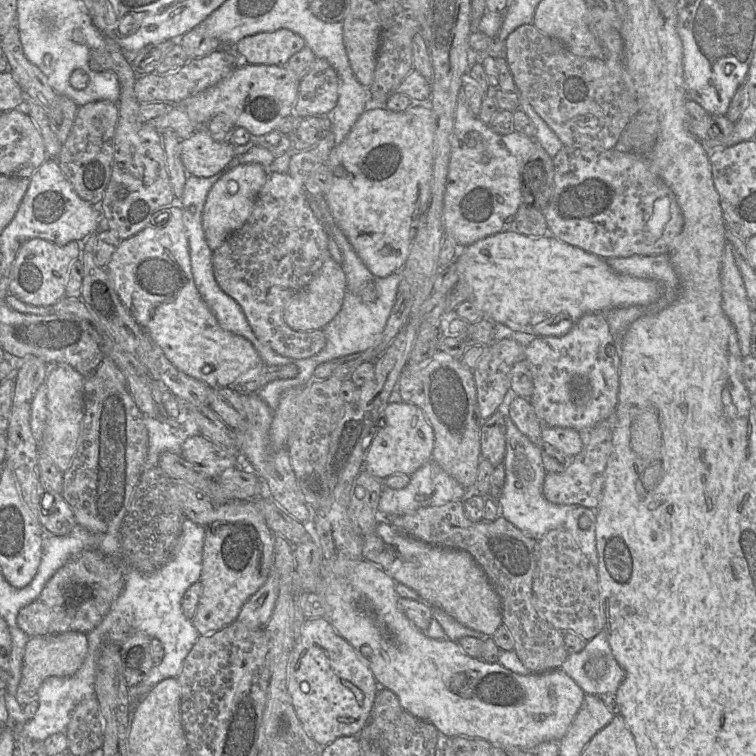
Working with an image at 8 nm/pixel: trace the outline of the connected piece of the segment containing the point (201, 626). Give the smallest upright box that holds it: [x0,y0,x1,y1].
[191,498,274,635]

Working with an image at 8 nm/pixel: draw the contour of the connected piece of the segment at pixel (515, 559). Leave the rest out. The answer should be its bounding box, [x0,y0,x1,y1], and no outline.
[384,501,568,673]

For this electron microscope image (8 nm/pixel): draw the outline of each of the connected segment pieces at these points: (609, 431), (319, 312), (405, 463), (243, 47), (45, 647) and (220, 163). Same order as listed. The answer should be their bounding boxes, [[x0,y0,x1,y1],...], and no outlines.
[[542,414,616,509],[284,256,345,332],[364,403,434,481],[235,28,305,66],[15,631,88,707],[181,128,234,178]]

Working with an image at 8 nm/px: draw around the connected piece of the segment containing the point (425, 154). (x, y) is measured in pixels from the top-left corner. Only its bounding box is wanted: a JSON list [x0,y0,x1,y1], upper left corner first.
[325,102,436,278]

